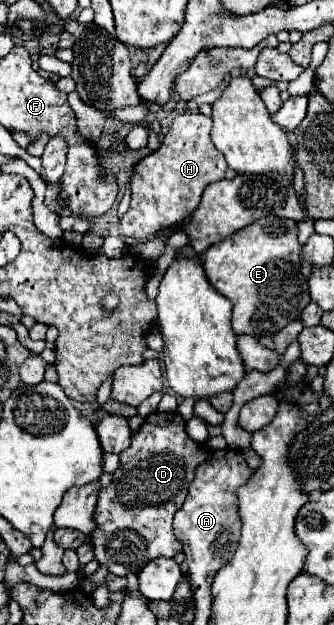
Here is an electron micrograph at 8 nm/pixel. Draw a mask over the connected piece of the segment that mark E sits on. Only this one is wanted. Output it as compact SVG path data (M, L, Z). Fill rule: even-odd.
M265 216L235 232L203 254L203 266L217 292L233 302L235 334L275 336L289 322L297 320L311 302L307 280L301 280L301 244L297 242L297 222Z

